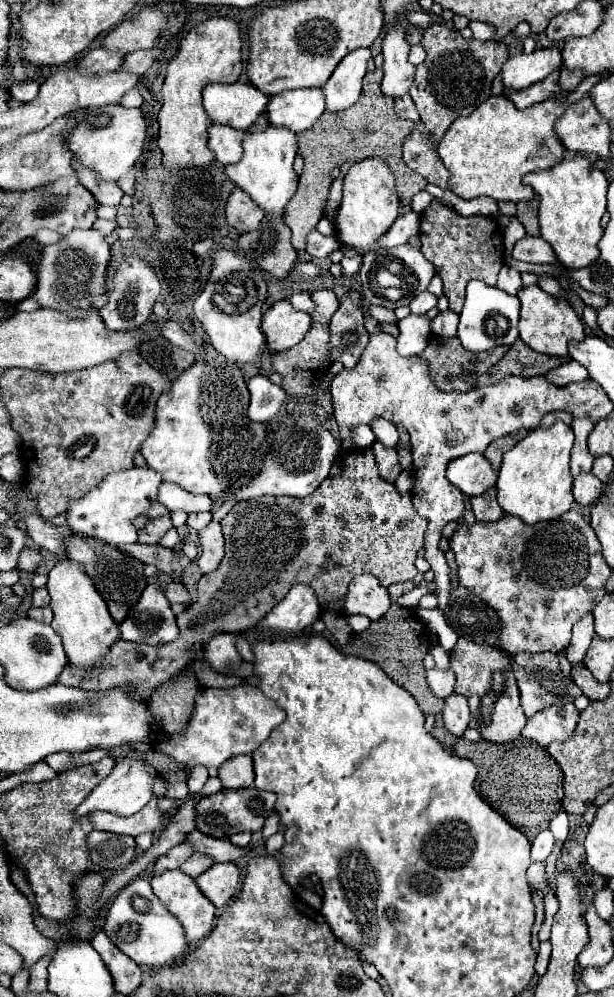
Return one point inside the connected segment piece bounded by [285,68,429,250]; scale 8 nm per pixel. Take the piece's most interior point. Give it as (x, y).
(369, 129)

